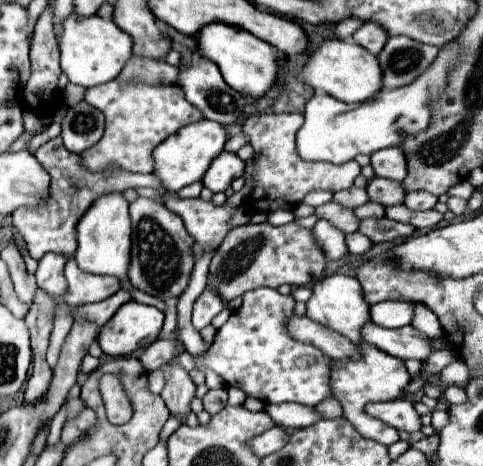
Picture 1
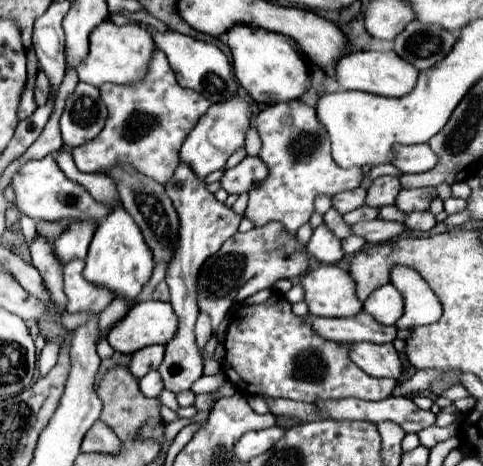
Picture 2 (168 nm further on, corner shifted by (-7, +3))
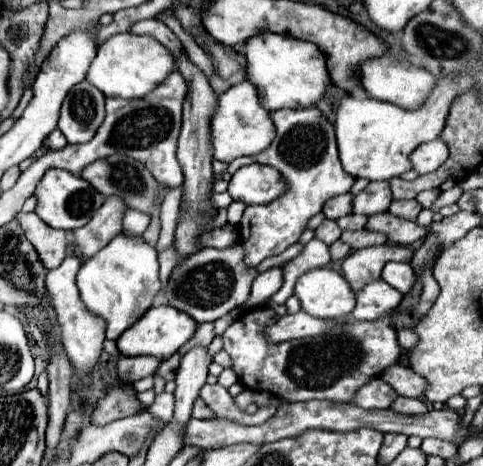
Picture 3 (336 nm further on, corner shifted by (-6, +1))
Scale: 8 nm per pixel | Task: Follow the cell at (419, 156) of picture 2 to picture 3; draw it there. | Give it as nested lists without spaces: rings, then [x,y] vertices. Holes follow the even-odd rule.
[[[442,138],[418,146],[410,156],[414,170],[418,174],[428,174],[438,170],[446,162],[446,158],[448,158],[448,146],[442,142]]]

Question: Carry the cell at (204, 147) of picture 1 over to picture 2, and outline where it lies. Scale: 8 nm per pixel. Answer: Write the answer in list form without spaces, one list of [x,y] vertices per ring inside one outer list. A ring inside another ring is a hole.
[[[235,96],[233,100],[211,104],[211,108],[199,118],[195,128],[187,134],[183,146],[179,148],[179,160],[187,164],[191,170],[195,170],[195,176],[203,180],[207,174],[225,168],[229,156],[245,144],[245,132],[249,126],[251,126],[251,110],[245,98]]]

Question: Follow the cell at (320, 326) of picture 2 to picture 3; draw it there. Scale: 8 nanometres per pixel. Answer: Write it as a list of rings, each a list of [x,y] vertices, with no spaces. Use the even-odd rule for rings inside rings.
[[[300,310],[298,314],[282,316],[282,318],[278,318],[276,324],[268,326],[266,328],[266,340],[278,344],[278,342],[294,340],[294,338],[306,338],[306,336],[314,336],[314,334],[326,332],[332,324],[336,324],[336,320],[312,318],[310,314]]]

